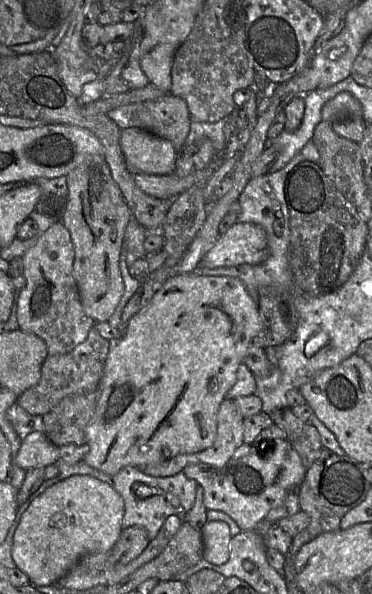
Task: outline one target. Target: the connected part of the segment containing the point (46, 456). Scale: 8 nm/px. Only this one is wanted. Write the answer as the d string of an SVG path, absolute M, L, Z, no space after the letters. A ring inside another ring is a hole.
M33 432L22 441L16 464L25 470L45 468L55 464L59 458L59 447L44 432Z

